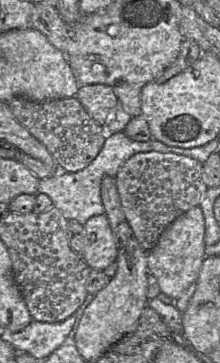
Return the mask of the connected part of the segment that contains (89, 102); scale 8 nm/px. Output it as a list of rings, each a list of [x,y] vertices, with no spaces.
[[[104,84],[80,86],[75,97],[88,115],[100,126],[107,124],[113,111],[119,105],[113,89]]]

